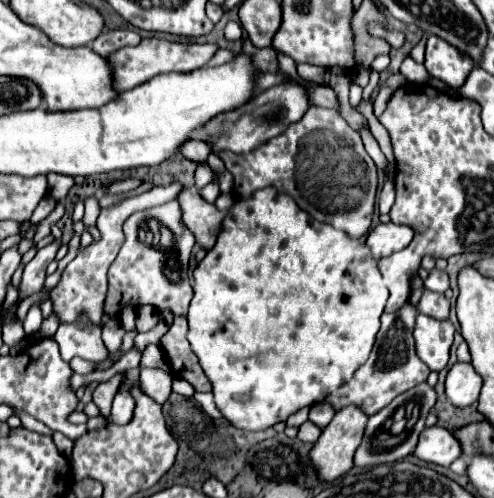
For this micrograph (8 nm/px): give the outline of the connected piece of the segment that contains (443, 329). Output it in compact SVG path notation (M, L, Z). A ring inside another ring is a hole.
M416 316L416 352L418 358L430 368L440 372L448 364L450 346L454 342L454 326L450 320L432 320L430 316Z

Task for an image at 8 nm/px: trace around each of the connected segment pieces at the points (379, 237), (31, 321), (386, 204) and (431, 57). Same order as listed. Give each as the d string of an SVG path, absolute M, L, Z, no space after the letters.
M378 224L376 228L370 230L368 238L366 238L366 246L370 248L372 256L376 260L390 256L392 252L398 252L402 248L406 248L414 238L414 230L410 226L404 224Z
M48 294L40 296L40 300L36 300L36 302L30 306L30 310L28 310L26 318L24 318L24 330L26 330L28 336L38 334L38 330L40 330L40 324L42 324L42 310L40 310L40 304L42 304L44 300L48 300Z
M386 182L382 192L380 192L380 200L378 200L378 208L380 208L380 214L388 214L392 204L394 204L394 184L392 182Z
M428 36L424 66L434 78L440 78L452 88L458 88L460 84L464 84L476 64L468 54L462 54L456 46L436 36Z

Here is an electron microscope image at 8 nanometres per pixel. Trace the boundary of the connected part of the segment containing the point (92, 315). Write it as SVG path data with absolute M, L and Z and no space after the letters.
M172 182L172 184L166 184L166 186L156 186L154 190L146 192L146 194L140 194L140 196L132 196L132 198L126 198L122 200L120 204L114 204L110 208L102 208L100 210L100 216L98 216L98 224L100 224L100 234L102 234L102 240L100 242L92 242L90 246L86 246L62 272L62 278L60 282L52 288L50 292L50 298L54 302L54 312L60 316L62 322L72 322L78 318L80 312L86 312L90 322L94 324L100 324L100 318L102 318L102 312L104 312L104 300L106 300L106 290L108 290L108 278L106 278L106 272L110 268L110 264L116 260L118 256L118 250L124 242L124 236L122 236L122 224L124 220L138 212L138 210L144 210L144 208L150 208L150 206L156 206L156 204L164 204L172 198L176 198L182 190L186 190L184 184L180 182Z

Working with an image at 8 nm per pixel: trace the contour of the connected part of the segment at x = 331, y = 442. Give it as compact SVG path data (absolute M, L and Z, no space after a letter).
M356 406L342 408L340 412L334 414L332 422L322 430L322 436L318 438L318 442L314 444L314 448L310 452L310 460L322 480L332 482L354 466L354 452L360 446L366 422L368 422L368 416L364 416L364 412L360 412L360 408L356 408Z

